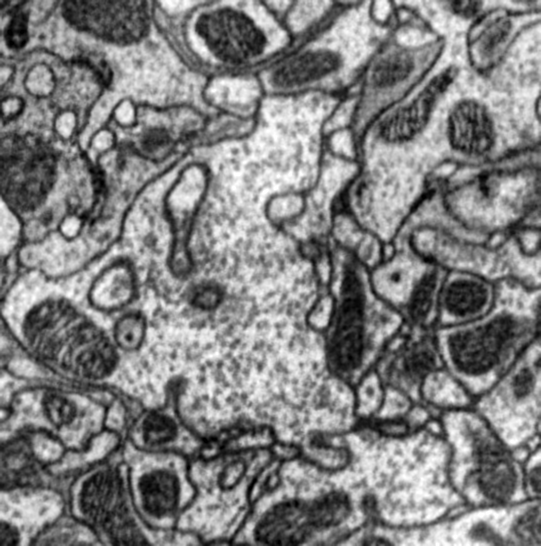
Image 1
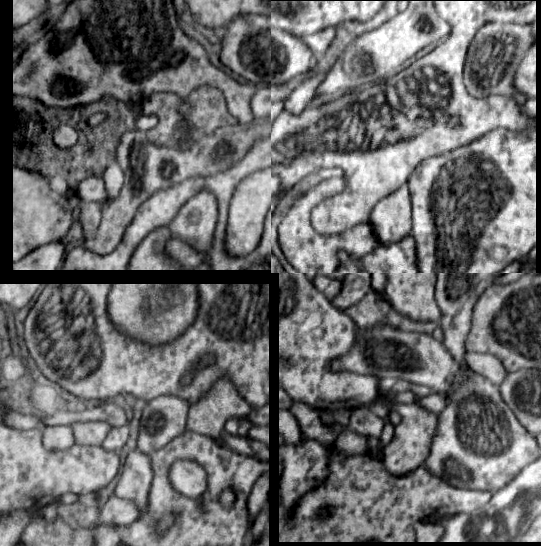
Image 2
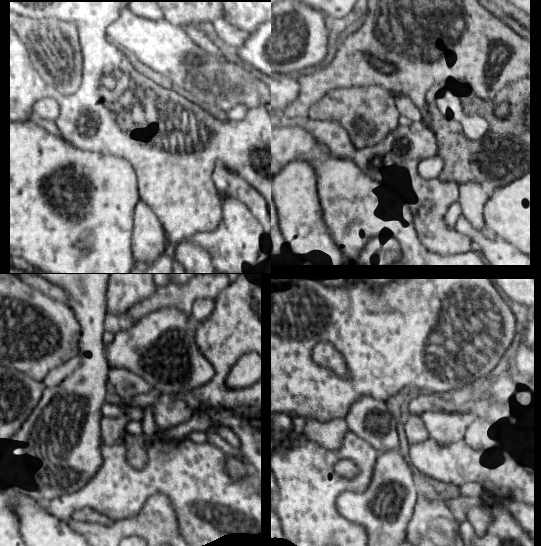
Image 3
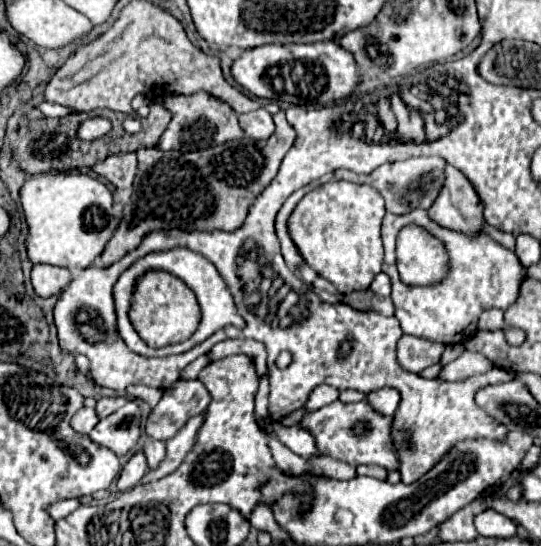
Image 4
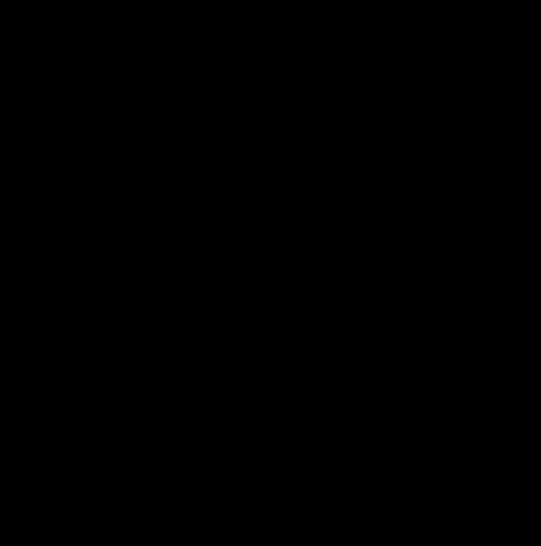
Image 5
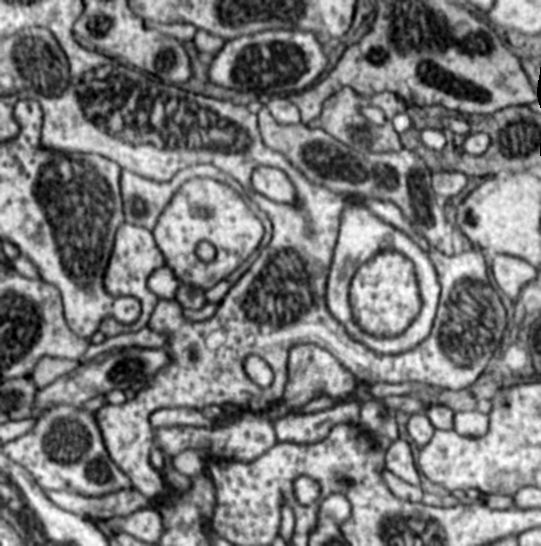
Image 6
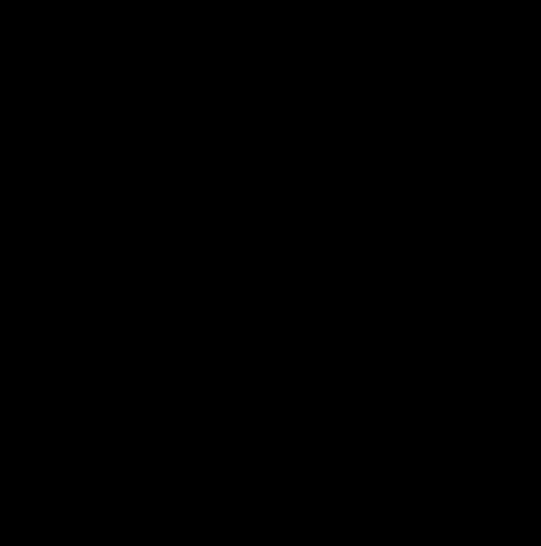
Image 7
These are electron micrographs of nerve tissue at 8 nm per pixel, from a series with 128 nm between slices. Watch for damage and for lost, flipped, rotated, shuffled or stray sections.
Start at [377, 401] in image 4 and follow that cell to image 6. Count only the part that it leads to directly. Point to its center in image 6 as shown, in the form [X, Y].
[188, 417]

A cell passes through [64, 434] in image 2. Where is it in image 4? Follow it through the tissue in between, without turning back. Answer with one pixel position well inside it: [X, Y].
[85, 421]

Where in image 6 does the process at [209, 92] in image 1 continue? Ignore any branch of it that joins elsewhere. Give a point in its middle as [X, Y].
[284, 113]

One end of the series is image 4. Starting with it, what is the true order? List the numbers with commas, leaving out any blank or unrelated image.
4, 6, 2, 3, 1

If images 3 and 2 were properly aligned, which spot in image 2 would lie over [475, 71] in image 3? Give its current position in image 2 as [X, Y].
[65, 76]

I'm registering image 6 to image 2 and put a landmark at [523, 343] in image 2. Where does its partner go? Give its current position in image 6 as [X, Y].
[25, 347]

